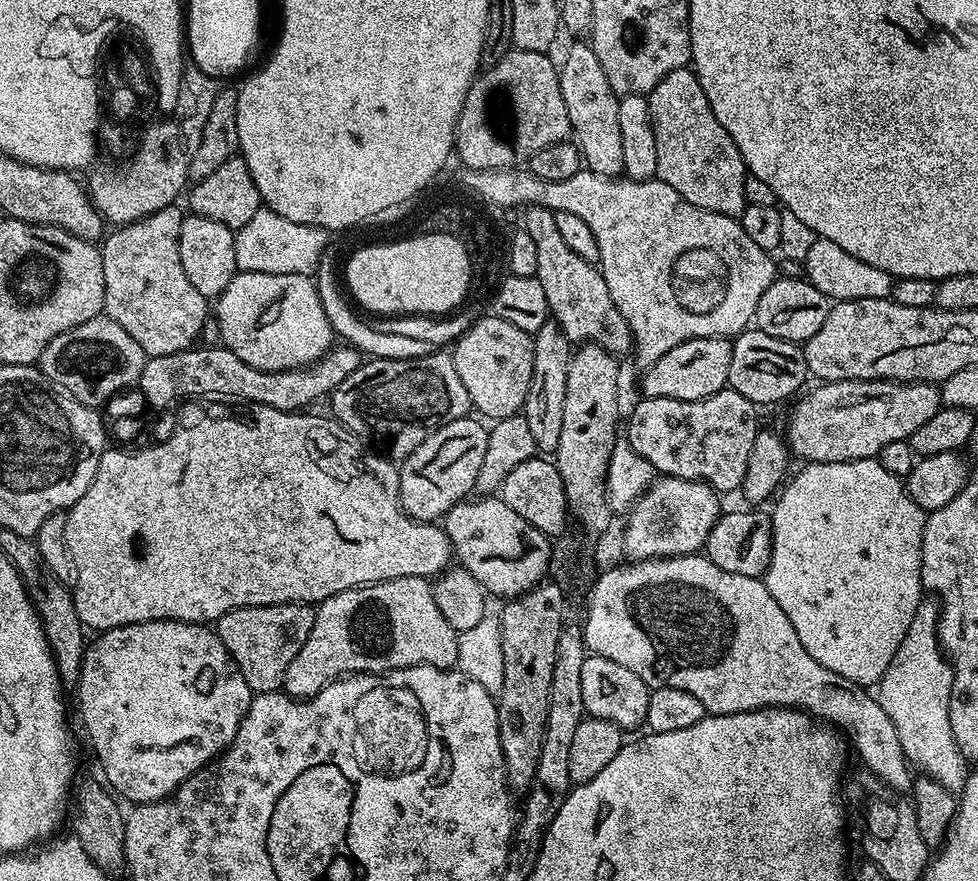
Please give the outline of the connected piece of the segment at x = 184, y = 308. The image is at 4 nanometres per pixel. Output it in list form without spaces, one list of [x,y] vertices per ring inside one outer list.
[[[176,206],[163,208],[146,218],[135,220],[133,224],[113,227],[103,237],[102,247],[100,248],[102,278],[104,279],[103,315],[110,317],[114,322],[118,322],[118,326],[122,326],[122,330],[126,330],[126,334],[130,334],[130,338],[134,338],[134,342],[138,342],[138,346],[142,346],[145,357],[178,354],[193,347],[200,340],[200,331],[203,328],[203,322],[210,315],[209,301],[202,294],[198,294],[198,290],[194,290],[194,286],[190,286],[190,278],[186,278],[186,270],[182,270],[182,254],[178,254],[178,238],[182,234],[182,222],[184,221],[185,213],[183,211],[179,212],[178,209],[179,207]]]

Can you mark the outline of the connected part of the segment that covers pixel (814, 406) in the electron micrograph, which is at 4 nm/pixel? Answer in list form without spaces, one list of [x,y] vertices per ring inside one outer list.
[[[830,380],[816,387],[820,388],[813,392],[805,391],[791,405],[793,408],[788,416],[788,432],[786,431],[789,453],[793,457],[801,456],[801,461],[813,464],[879,457],[882,446],[890,442],[911,441],[914,430],[918,430],[918,426],[924,425],[928,419],[934,418],[934,414],[938,414],[942,407],[939,387],[934,384],[914,384],[898,380]]]

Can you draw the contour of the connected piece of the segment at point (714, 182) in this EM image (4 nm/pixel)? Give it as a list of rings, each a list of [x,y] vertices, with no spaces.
[[[685,66],[666,74],[666,78],[662,78],[662,82],[658,82],[658,86],[647,93],[647,97],[650,122],[654,126],[654,143],[658,146],[658,179],[666,182],[666,186],[674,186],[674,190],[678,190],[678,194],[682,194],[686,202],[702,210],[739,218],[748,204],[746,178],[749,173],[744,167],[744,159],[738,146],[734,146],[734,138],[730,138],[722,122],[714,118],[714,110],[710,110],[710,102],[706,102],[706,90],[702,90],[702,82],[698,82],[695,71]]]

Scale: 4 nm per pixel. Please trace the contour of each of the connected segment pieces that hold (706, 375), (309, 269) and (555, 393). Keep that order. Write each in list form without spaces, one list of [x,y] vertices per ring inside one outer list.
[[[723,336],[694,338],[674,346],[670,354],[662,354],[658,362],[643,369],[640,380],[641,393],[654,398],[678,398],[679,400],[701,400],[718,394],[718,390],[728,387],[730,374],[730,354],[732,340]]]
[[[262,206],[258,214],[236,232],[236,267],[241,272],[312,276],[319,266],[323,230],[302,222],[290,222],[290,218],[282,218],[282,214],[274,214],[274,210]]]
[[[554,322],[543,324],[532,336],[534,346],[534,370],[530,370],[529,389],[526,390],[526,402],[521,415],[526,418],[530,434],[534,437],[537,449],[544,454],[555,453],[562,430],[562,413],[565,406],[566,370],[572,360],[573,345],[562,334]]]

